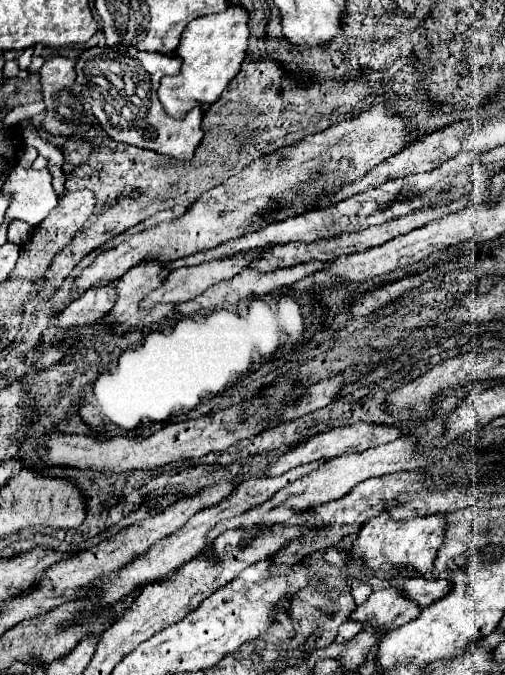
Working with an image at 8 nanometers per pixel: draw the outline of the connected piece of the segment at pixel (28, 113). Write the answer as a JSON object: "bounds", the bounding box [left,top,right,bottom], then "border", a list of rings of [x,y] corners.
{"bounds":[2,103,44,127],"border":[[[28,103],[28,105],[18,105],[12,111],[6,113],[6,117],[2,119],[4,127],[12,127],[12,123],[20,123],[20,121],[28,121],[40,113],[40,107],[44,111],[44,103]]]}

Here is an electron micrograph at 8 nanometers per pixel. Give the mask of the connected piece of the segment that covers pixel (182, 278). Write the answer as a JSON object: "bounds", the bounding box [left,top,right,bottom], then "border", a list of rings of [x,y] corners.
{"bounds":[140,253,252,309],"border":[[[240,253],[240,257],[224,257],[224,261],[208,261],[208,265],[176,269],[162,281],[158,289],[142,299],[140,309],[152,309],[158,303],[178,305],[182,301],[190,301],[204,293],[208,287],[232,279],[236,273],[240,273],[248,257],[252,257],[252,253]]]}

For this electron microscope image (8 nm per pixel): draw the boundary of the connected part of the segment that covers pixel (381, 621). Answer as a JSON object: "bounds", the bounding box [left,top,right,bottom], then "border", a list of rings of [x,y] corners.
{"bounds":[348,587,422,635],"border":[[[386,587],[374,591],[362,605],[358,605],[348,621],[360,621],[366,629],[378,629],[380,635],[416,619],[422,609],[416,609],[412,601],[404,601],[396,587]]]}

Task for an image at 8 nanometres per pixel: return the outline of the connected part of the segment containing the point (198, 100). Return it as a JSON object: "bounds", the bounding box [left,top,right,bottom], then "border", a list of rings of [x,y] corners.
{"bounds":[158,5,248,119],"border":[[[230,5],[224,13],[206,15],[192,21],[182,37],[180,45],[174,51],[176,57],[182,59],[182,67],[178,75],[162,77],[158,87],[158,99],[164,111],[174,119],[184,119],[188,111],[194,107],[210,107],[218,101],[226,85],[238,75],[240,65],[246,57],[248,47],[248,13],[244,9]]]}

